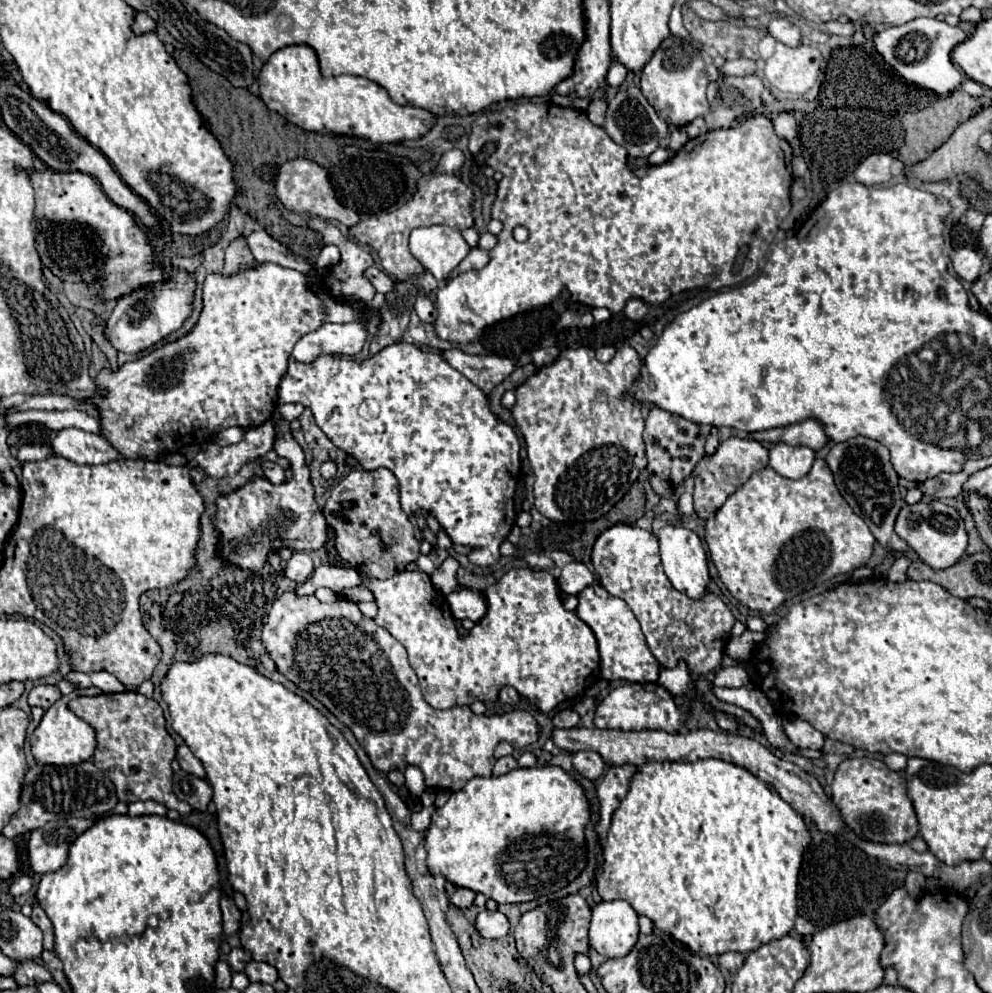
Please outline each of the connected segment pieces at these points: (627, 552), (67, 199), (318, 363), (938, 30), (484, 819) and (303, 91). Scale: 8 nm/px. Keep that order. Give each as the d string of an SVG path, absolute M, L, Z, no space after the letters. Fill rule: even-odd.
M613 525L599 535L593 551L591 561L599 575L599 585L629 605L661 669L673 669L679 661L685 661L691 675L707 675L721 667L735 625L733 613L711 591L701 599L689 599L677 591L663 573L653 533L631 525Z
M51 169L39 173L31 173L33 189L35 189L35 217L45 217L49 221L57 223L87 223L93 229L99 231L103 237L103 253L107 255L107 261L103 265L105 279L97 281L93 287L99 289L105 301L119 299L127 293L131 293L135 287L157 283L159 279L165 279L169 275L169 269L155 269L153 265L153 251L151 243L147 239L147 233L137 225L131 213L117 207L113 201L109 201L101 189L101 185L85 173L69 171L69 173L55 173Z
M395 343L391 347L381 349L371 359L363 359L361 363L357 363L353 359L347 359L347 357L333 357L333 355L321 355L311 365L295 363L293 359L289 359L289 369L287 369L285 377L279 383L279 405L285 405L285 403L303 403L305 407L309 407L313 411L313 415L315 415L317 425L333 441L333 445L339 447L341 451L353 455L361 463L361 467L365 471L387 467L399 481L399 487L401 487L401 509L409 517L415 515L419 509L423 509L423 511L427 511L429 515L433 515L439 521L441 529L449 535L449 539L453 543L477 545L473 549L473 553L467 555L473 565L477 565L477 567L491 567L491 565L495 565L501 559L499 547L507 539L507 535L509 535L509 531L511 531L511 527L515 523L515 517L517 517L517 511L515 511L515 489L517 489L517 477L519 477L519 469L521 469L519 437L517 437L517 433L513 431L511 425L503 423L501 419L497 419L491 413L489 401L487 401L485 393L479 387L475 387L467 377L463 377L459 371L455 371L441 355L421 351L417 345L411 345L411 343Z
M915 19L911 23L905 23L903 27L889 27L881 31L875 41L875 49L883 55L883 59L909 83L915 83L919 87L931 89L935 93L947 93L953 91L963 81L961 69L957 69L951 63L951 49L965 41L967 35L949 23L941 23L937 19Z
M529 767L509 771L501 777L475 777L463 789L451 793L449 801L435 809L433 819L443 819L447 825L437 827L431 823L427 829L427 871L443 875L455 887L483 893L497 903L523 903L553 893L573 881L585 867L583 829L589 821L589 805L581 785L561 767ZM507 853L511 853L511 863L497 863Z
M291 45L275 51L259 73L259 85L261 99L271 111L287 117L289 123L305 131L321 135L337 133L363 137L371 143L399 143L427 135L437 123L431 111L393 103L381 85L365 77L321 77L315 51L307 45Z

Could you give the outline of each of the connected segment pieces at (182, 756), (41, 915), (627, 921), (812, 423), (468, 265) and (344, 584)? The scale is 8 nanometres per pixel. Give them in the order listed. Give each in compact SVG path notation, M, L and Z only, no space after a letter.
M181 745L181 747L177 749L177 761L179 761L179 765L181 765L183 771L187 771L187 773L199 777L199 779L205 779L203 763L189 751L187 745Z
M33 905L33 913L31 913L31 919L33 923L43 931L43 947L53 951L53 925L49 921L49 917L45 915L45 911L39 907L39 905Z
M601 901L593 907L589 945L603 957L623 957L637 943L637 913L627 901Z
M805 419L787 427L775 427L759 433L749 435L755 441L767 441L767 443L803 443L805 447L811 447L813 451L819 451L827 445L829 437L825 435L823 427L815 419Z
M471 249L471 253L467 255L467 259L463 259L463 263L451 273L451 277L455 277L455 275L459 275L459 273L463 273L463 271L471 271L471 269L483 269L487 263L489 263L489 259L491 259L491 255L489 255L489 251L485 251L485 249Z
M321 565L295 591L297 591L297 595L313 595L315 589L329 587L335 593L341 593L343 589L357 587L357 585L361 585L361 583L359 583L359 573L355 569L345 569L345 567L335 567L335 565Z

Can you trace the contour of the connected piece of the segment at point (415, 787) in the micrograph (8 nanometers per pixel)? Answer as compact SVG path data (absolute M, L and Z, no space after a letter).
M407 767L405 771L405 785L413 795L421 795L425 791L425 777L419 771L419 767Z

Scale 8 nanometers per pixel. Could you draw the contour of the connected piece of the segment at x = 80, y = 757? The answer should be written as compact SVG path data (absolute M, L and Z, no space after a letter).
M97 687L86 689L75 689L69 695L62 696L55 705L51 705L39 727L35 729L33 737L31 737L31 753L37 759L37 763L49 763L49 765L75 765L75 763L83 763L87 759L93 757L95 747L97 747L97 739L95 739L95 729L85 723L83 719L79 719L73 711L69 711L69 707L65 707L71 699L77 696L97 696L102 691Z

